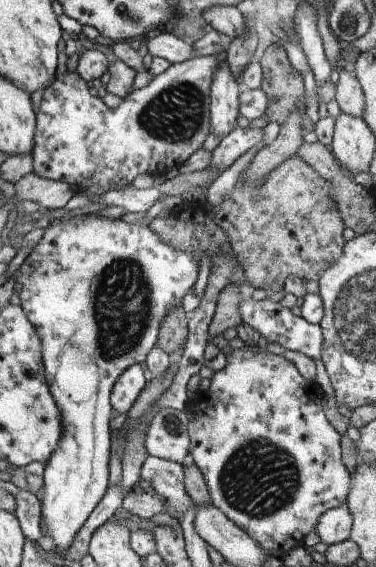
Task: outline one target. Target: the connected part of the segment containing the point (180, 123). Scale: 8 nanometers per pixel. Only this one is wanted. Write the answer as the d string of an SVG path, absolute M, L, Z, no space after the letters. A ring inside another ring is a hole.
M215 55L193 57L183 63L173 64L162 74L153 77L145 88L141 88L141 90L132 90L132 92L122 100L121 105L113 109L108 108L101 98L91 96L86 81L83 80L76 71L69 72L69 70L67 70L67 72L57 74L57 80L51 83L49 87L45 88L43 100L41 100L41 106L39 106L35 148L31 153L32 173L37 174L37 176L43 179L63 182L72 190L78 191L79 193L89 192L89 194L95 194L97 188L111 191L124 190L125 188L131 187L135 178L137 178L137 174L141 174L141 172L145 172L145 170L155 170L155 162L157 162L157 168L159 168L159 170L171 170L171 168L173 168L173 160L175 160L175 171L177 171L177 166L182 166L183 162L189 158L189 154L193 154L195 150L198 151L201 149L203 142L205 142L205 136L207 136L207 132L209 132L209 102L212 102L214 76L217 76L219 68L221 68L221 58Z

